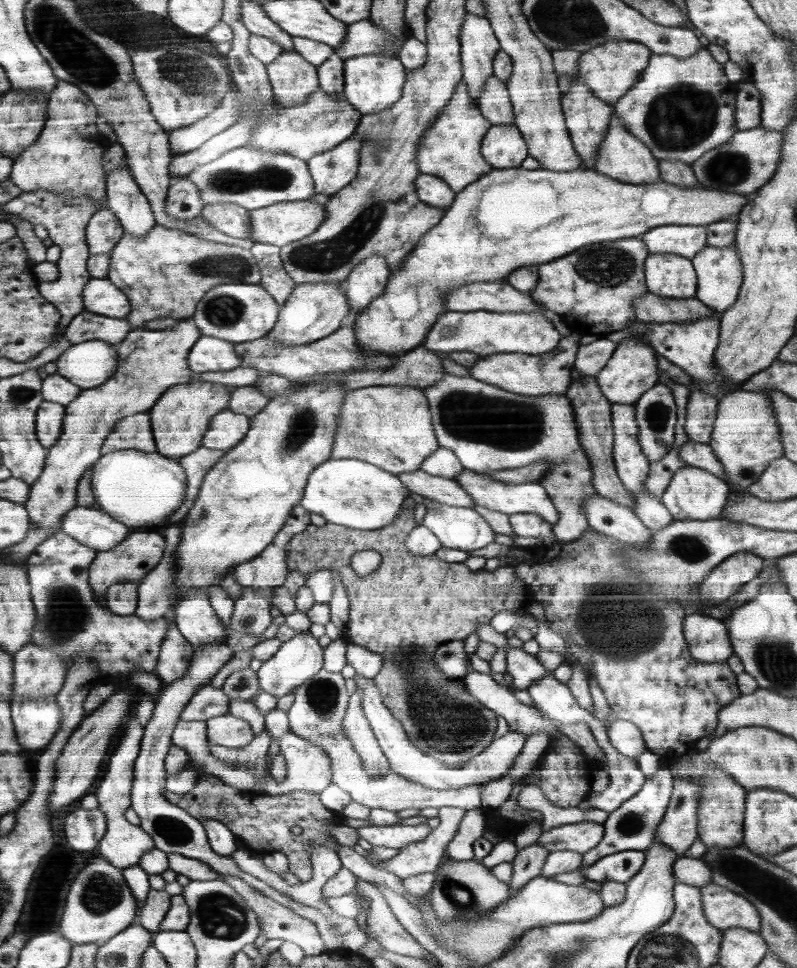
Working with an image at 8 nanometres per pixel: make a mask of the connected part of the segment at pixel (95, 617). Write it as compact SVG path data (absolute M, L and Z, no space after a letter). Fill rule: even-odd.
M62 530L50 537L28 559L33 597L39 611L39 621L36 623L32 642L40 646L51 647L56 651L56 654L62 654L63 658L66 658L68 669L73 667L76 656L81 652L91 654L95 662L99 662L99 670L103 670L99 682L114 681L116 677L128 676L139 668L156 672L171 627L170 621L167 617L149 621L138 615L119 615L106 604L102 604L91 585L91 568L98 556L98 550L80 542L79 539Z

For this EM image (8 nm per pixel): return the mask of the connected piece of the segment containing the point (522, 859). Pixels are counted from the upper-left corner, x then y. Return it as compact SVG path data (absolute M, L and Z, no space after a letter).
M538 843L522 848L512 859L512 880L508 883L510 894L528 884L532 878L541 874L546 857L549 852Z

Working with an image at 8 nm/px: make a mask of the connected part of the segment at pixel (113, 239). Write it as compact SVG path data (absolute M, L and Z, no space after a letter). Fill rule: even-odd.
M110 208L98 211L88 227L87 241L92 254L112 253L127 234L122 221Z

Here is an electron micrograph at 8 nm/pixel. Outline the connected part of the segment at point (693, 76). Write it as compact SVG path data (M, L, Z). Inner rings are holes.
M701 48L688 58L651 55L650 64L639 82L613 106L624 126L641 139L657 159L676 158L692 164L735 136L738 89L739 84L728 82L724 76L722 63L718 64L707 48Z

